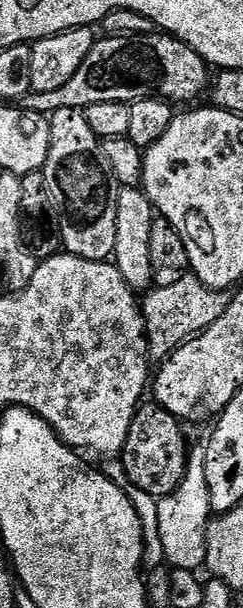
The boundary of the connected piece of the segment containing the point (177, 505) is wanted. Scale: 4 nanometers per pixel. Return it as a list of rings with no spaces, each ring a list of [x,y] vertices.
[[[195,443],[188,449],[187,470],[177,491],[160,499],[158,504],[158,532],[165,547],[166,563],[172,569],[198,571],[206,565],[207,525],[211,519],[209,486],[206,483],[205,461],[208,459],[206,443]]]

